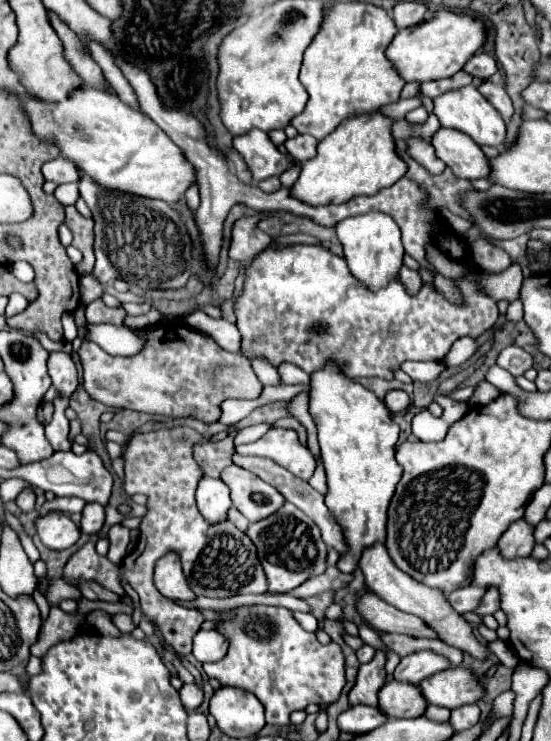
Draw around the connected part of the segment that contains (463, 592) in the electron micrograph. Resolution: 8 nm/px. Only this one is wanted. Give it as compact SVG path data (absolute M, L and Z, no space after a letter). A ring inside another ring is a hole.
M478 586L458 588L448 594L448 602L458 614L474 612L474 608L478 608L478 600L482 600L482 592L486 592L486 588L478 588Z

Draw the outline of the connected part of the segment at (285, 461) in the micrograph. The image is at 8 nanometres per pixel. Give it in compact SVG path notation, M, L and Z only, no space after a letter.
M268 430L254 446L246 446L244 454L248 456L268 456L282 468L286 468L290 474L310 480L312 472L316 468L316 460L310 454L308 446L298 440L298 434L294 430Z

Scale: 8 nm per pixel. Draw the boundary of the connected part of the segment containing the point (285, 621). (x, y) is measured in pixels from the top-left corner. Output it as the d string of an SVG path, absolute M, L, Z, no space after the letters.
M240 606L232 610L232 618L216 618L216 630L228 638L228 654L220 662L204 664L208 678L220 680L222 686L240 686L252 692L266 710L268 724L288 724L288 716L294 710L304 710L308 704L332 704L338 700L346 678L344 678L344 654L336 642L322 646L316 634L306 632L294 620L292 610L282 606Z

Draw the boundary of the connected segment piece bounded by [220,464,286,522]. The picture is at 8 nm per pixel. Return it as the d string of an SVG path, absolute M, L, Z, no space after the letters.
M236 464L222 470L220 478L230 488L232 504L250 520L258 522L272 512L278 512L282 504L286 502L280 492L270 486L268 482L254 476L250 470L240 468Z

